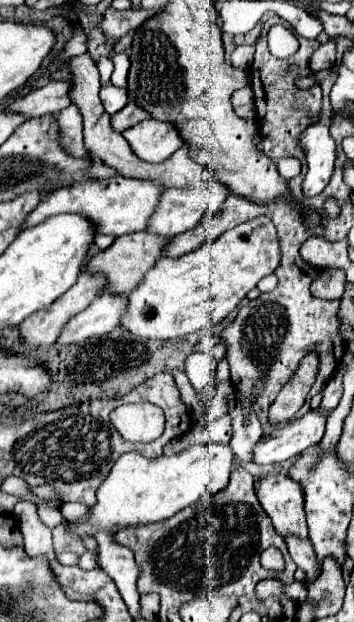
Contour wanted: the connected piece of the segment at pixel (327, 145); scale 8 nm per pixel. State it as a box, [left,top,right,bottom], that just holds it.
[299,71,337,198]

